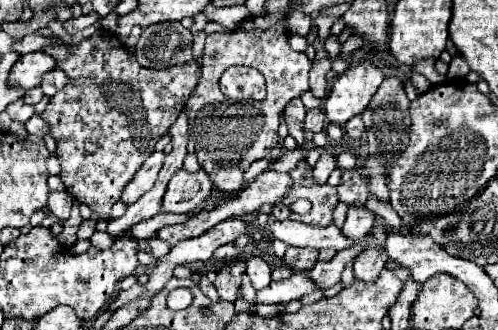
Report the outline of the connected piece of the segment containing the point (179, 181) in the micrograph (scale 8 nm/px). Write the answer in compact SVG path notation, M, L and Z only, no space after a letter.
M180 170L168 184L168 190L162 198L160 212L164 214L190 214L196 212L212 192L212 182L204 170L188 174Z

